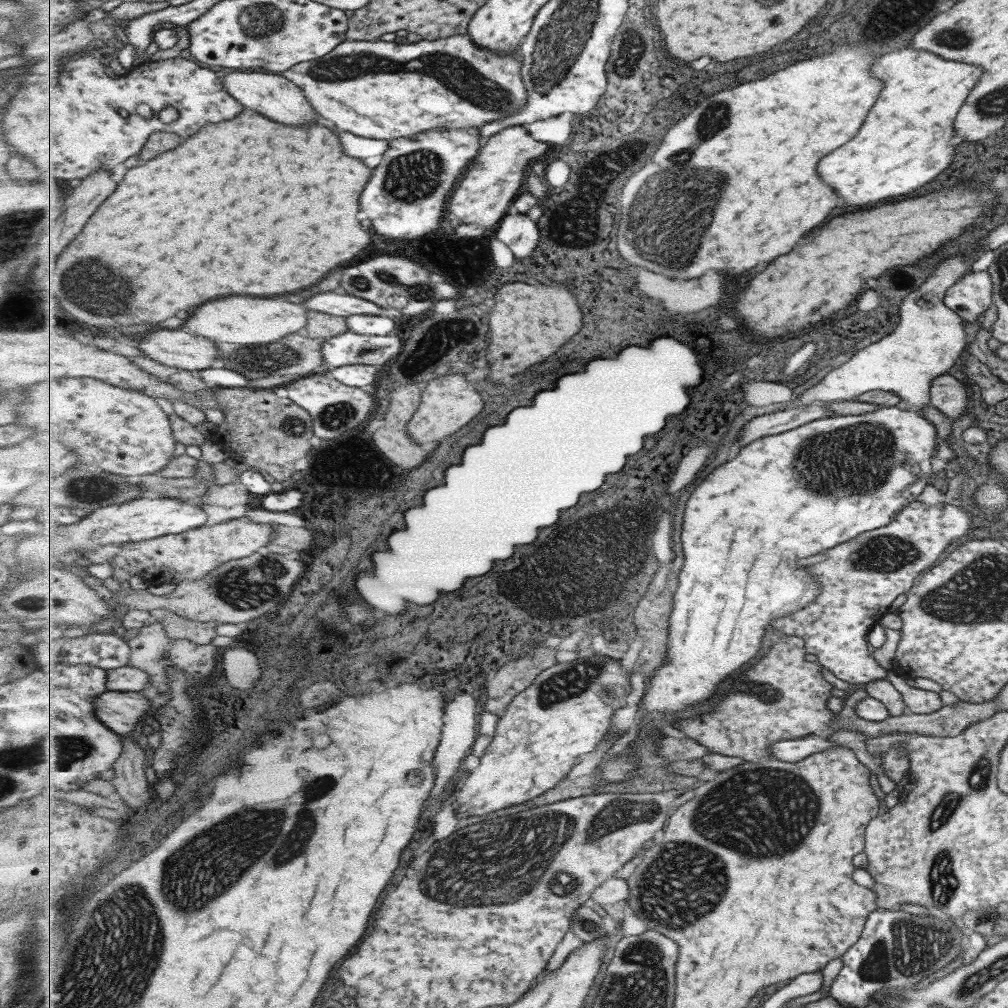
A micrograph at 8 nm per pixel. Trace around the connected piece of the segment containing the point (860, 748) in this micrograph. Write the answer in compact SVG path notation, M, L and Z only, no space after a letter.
M837 729L826 736L827 741L843 748L852 757L863 763L867 770L875 774L876 781L884 794L894 789L894 782L884 775L881 768L882 756L871 756L865 746L866 737L856 730Z

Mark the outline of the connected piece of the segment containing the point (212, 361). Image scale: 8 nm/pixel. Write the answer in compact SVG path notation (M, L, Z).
M155 330L155 332L146 334L140 340L135 341L140 344L140 349L145 356L165 366L171 366L171 368L181 368L194 372L219 365L217 342L204 336L187 334L187 332L181 332L181 330Z

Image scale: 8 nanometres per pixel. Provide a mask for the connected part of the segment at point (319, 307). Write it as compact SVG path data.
M337 290L318 293L302 304L308 310L316 310L317 312L325 312L345 318L354 314L383 314L382 306L346 293L338 294Z

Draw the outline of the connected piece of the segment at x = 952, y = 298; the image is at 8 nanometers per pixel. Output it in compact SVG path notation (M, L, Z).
M987 271L963 274L944 293L943 306L963 321L974 322L992 305L992 282Z

